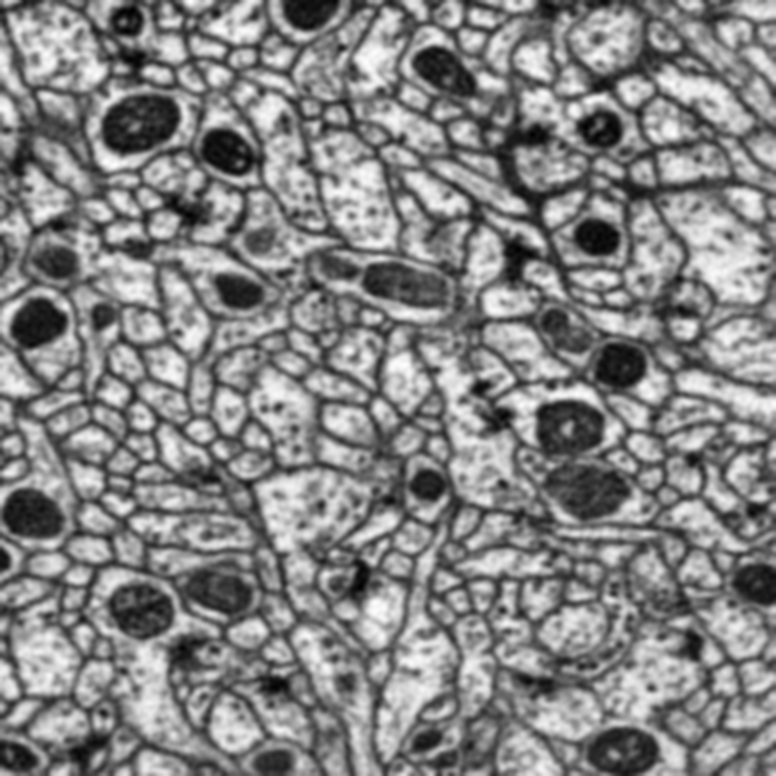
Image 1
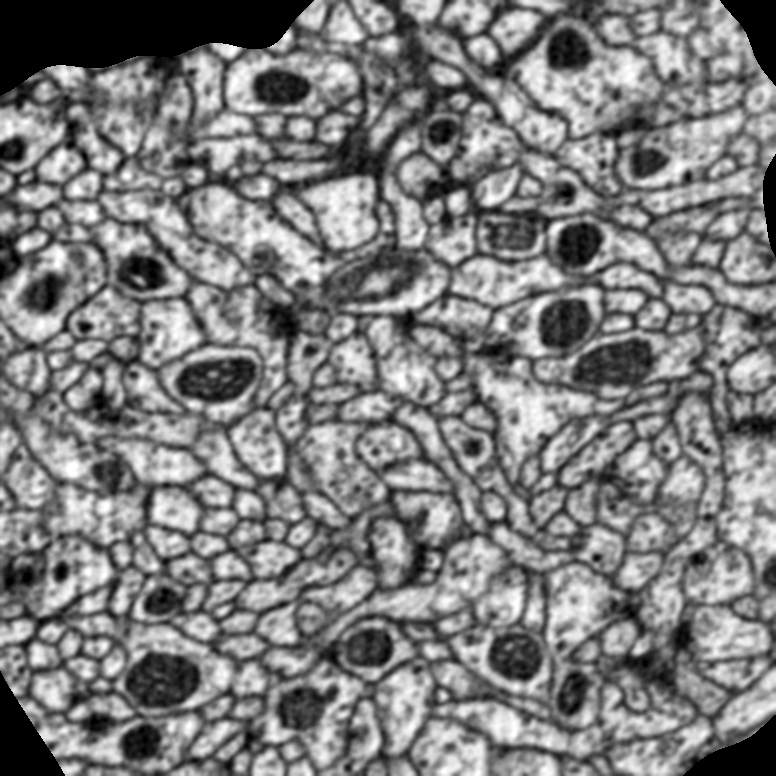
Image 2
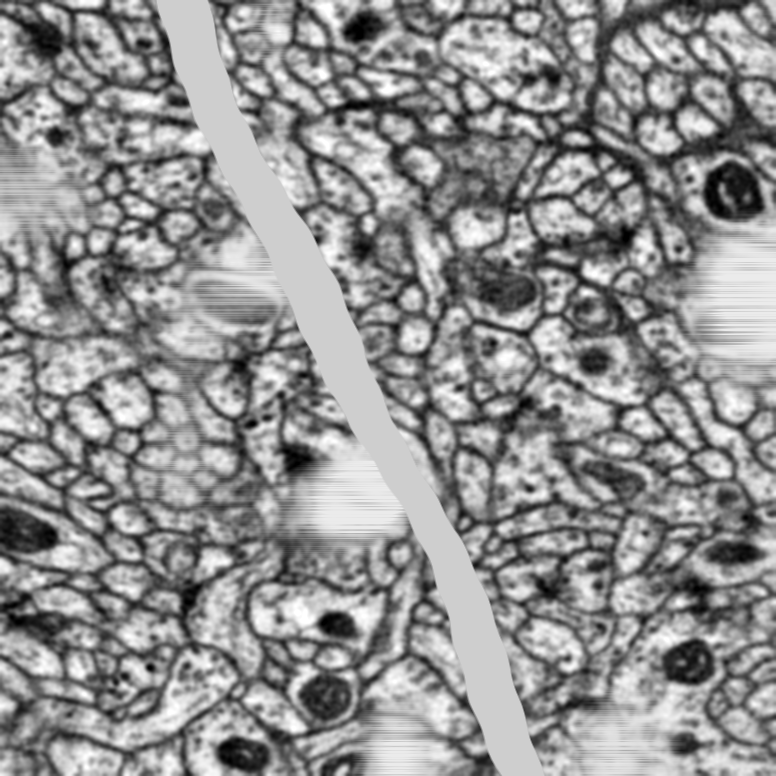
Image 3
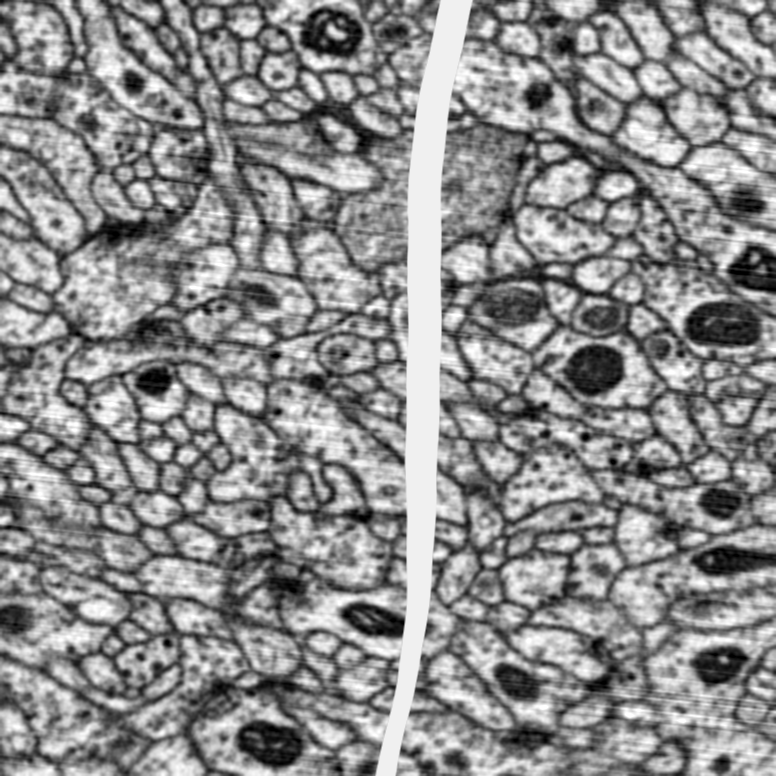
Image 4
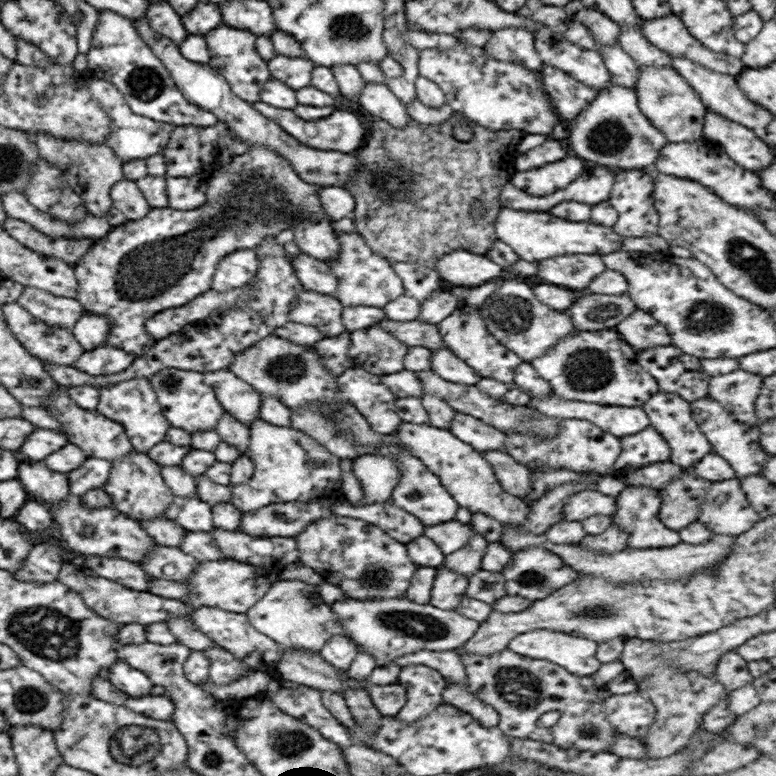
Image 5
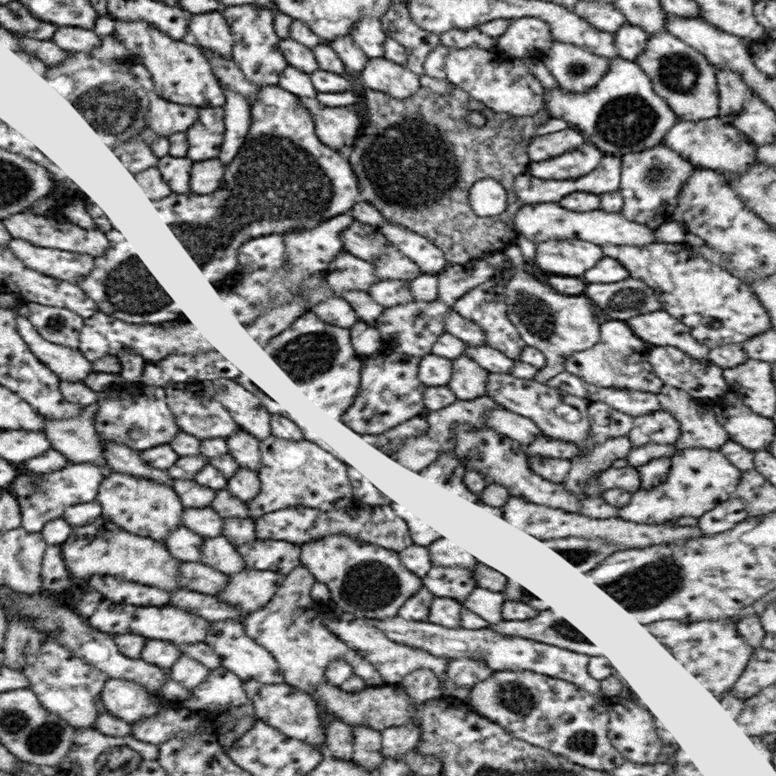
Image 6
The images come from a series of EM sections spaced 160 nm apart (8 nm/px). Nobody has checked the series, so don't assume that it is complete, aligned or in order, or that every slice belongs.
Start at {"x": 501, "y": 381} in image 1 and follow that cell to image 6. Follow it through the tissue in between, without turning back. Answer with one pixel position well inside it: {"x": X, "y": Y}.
{"x": 486, "y": 305}

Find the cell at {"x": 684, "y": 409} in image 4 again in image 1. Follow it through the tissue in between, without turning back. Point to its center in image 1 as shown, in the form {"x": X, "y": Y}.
{"x": 638, "y": 416}

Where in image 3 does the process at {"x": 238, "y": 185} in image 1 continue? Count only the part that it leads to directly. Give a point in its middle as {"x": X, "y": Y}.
{"x": 276, "y": 155}

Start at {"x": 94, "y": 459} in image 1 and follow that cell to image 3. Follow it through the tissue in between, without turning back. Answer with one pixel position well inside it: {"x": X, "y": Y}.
{"x": 42, "y": 458}

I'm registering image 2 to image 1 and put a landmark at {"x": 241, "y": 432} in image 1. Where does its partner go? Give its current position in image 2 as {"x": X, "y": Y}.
{"x": 287, "y": 503}

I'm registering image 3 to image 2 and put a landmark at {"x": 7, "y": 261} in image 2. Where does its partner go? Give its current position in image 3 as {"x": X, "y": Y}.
{"x": 100, "y": 92}

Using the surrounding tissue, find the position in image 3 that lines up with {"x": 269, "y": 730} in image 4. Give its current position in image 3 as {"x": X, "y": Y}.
{"x": 249, "y": 744}

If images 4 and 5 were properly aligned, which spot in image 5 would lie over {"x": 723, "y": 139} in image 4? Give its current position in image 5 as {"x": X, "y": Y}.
{"x": 702, "y": 137}

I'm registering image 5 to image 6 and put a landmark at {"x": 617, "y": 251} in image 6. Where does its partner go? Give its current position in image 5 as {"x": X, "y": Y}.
{"x": 610, "y": 259}

